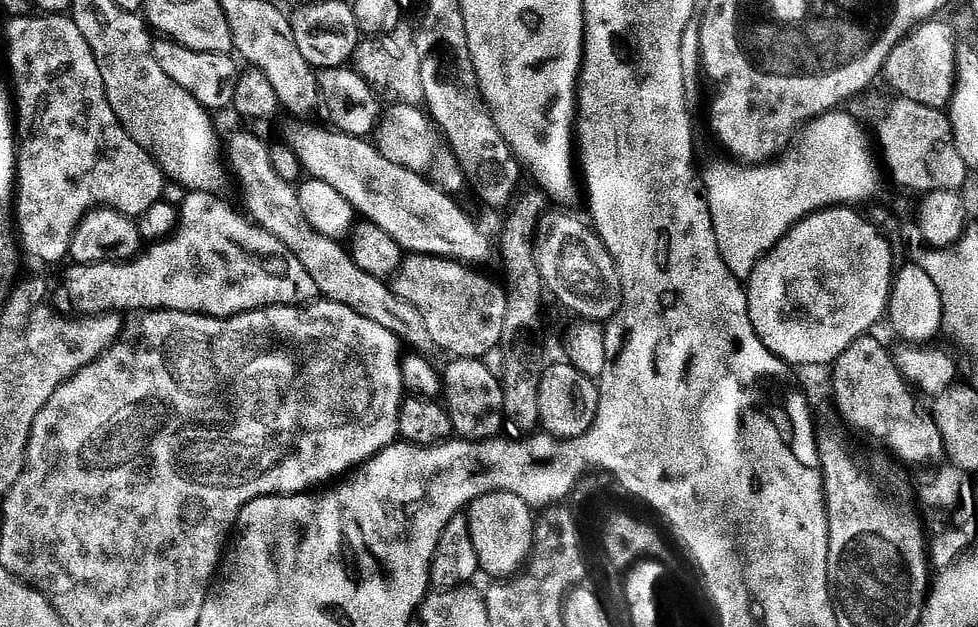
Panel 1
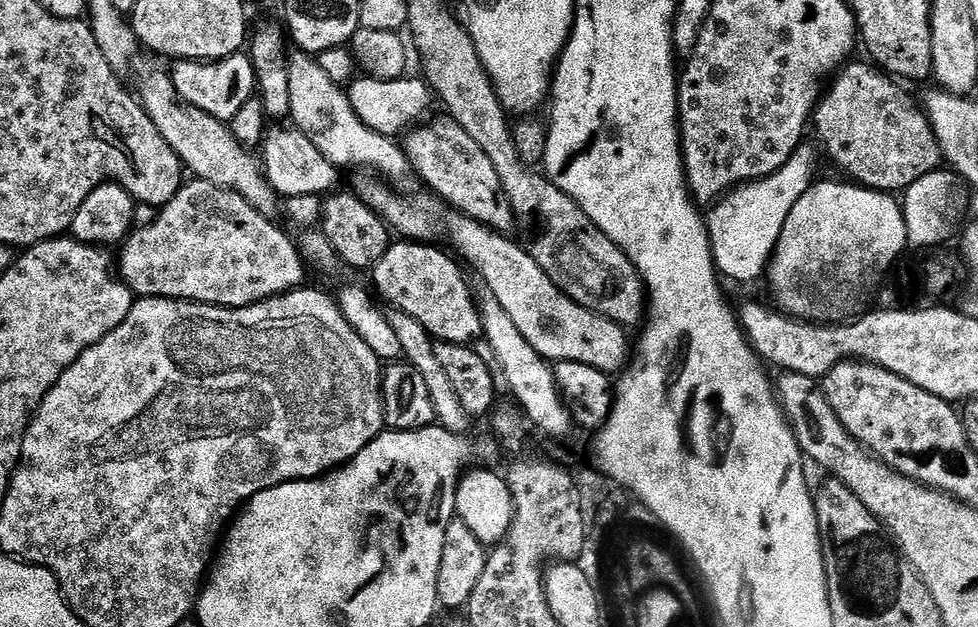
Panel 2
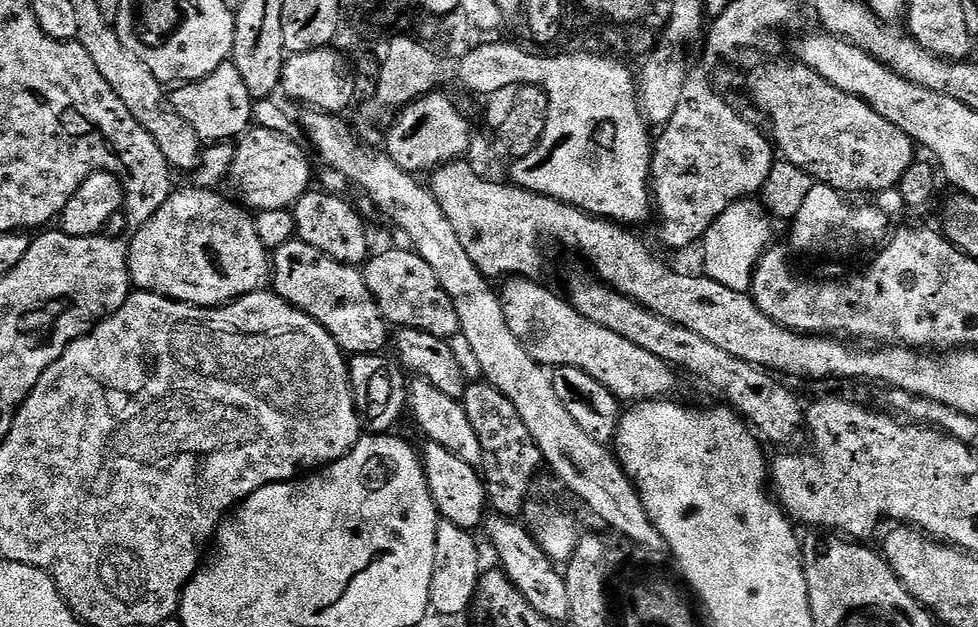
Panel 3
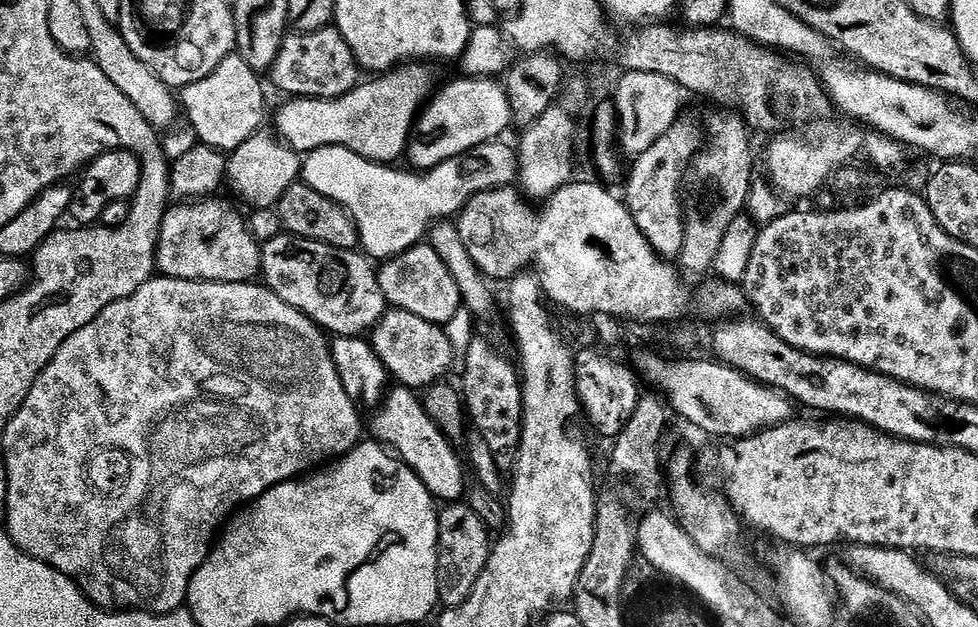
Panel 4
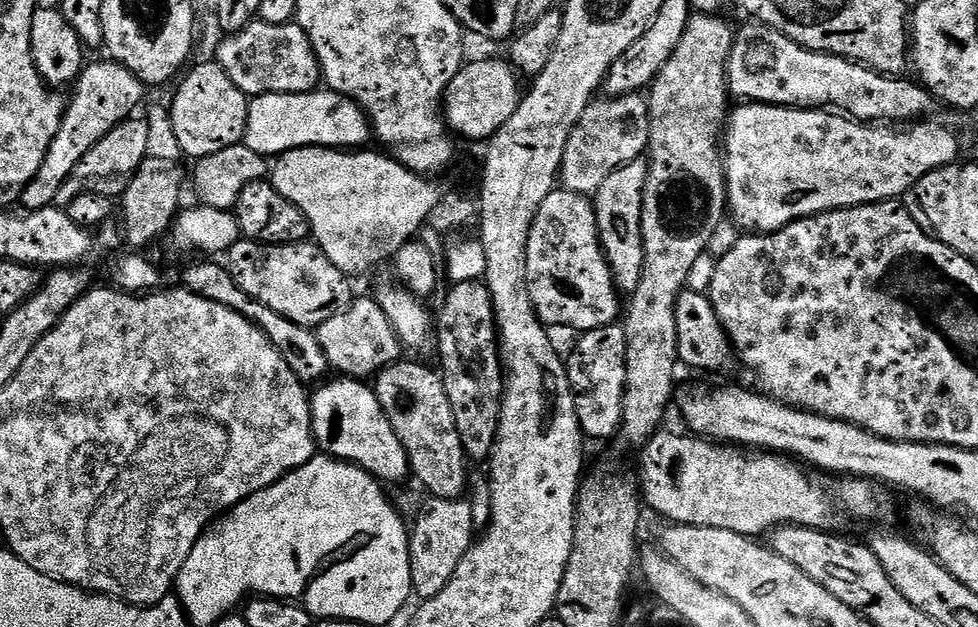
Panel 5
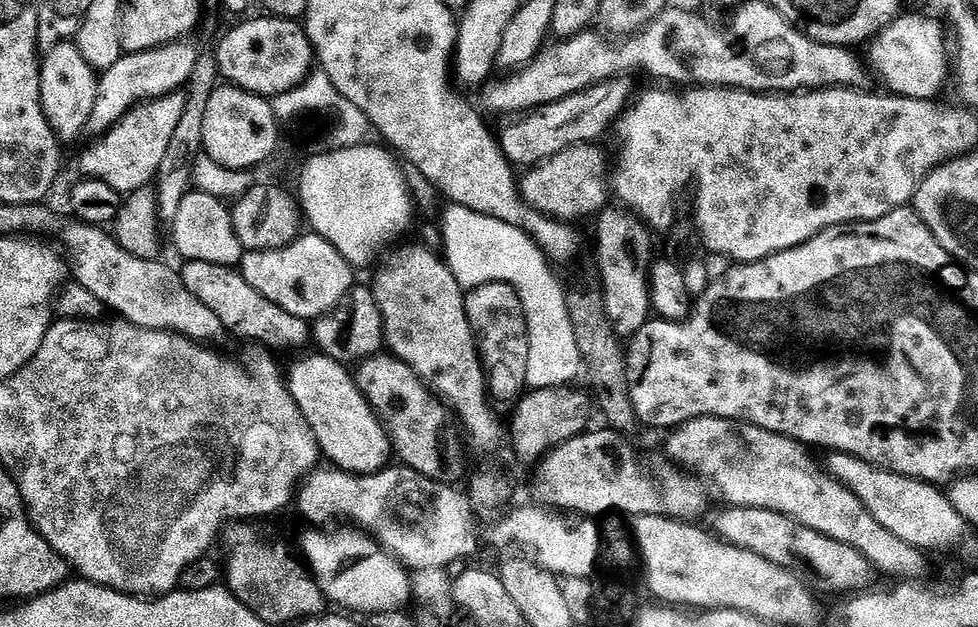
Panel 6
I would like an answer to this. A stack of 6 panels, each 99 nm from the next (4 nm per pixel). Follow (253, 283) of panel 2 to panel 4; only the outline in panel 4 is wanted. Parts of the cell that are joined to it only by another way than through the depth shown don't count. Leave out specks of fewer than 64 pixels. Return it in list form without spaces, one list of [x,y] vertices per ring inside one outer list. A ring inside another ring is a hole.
[[[218,199],[180,202],[167,209],[156,246],[159,275],[172,280],[205,280],[229,286],[243,286],[257,279],[261,245],[249,231],[245,217]]]

